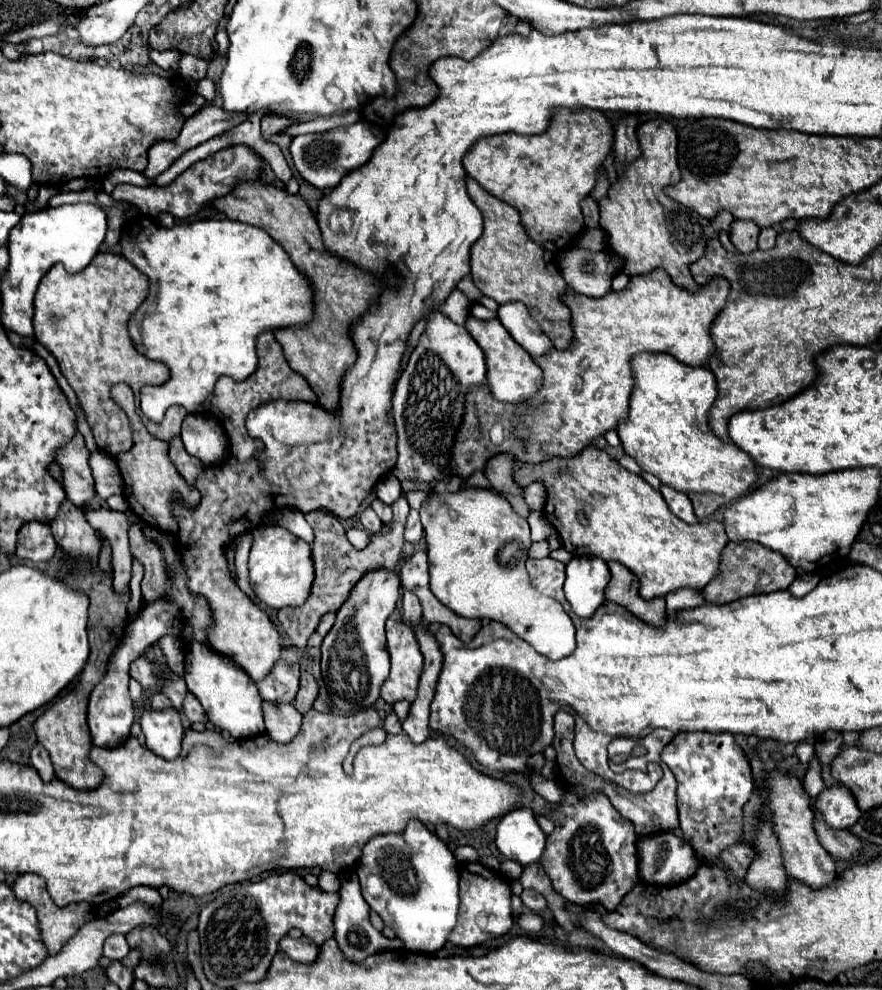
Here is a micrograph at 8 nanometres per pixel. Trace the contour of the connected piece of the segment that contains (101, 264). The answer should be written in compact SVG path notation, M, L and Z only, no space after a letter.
M99 252L81 272L69 274L63 264L55 264L41 280L35 294L33 328L37 340L57 358L63 376L75 390L85 418L93 430L99 448L111 456L127 452L133 446L129 422L121 432L107 430L109 392L115 384L125 382L139 396L145 384L165 384L171 378L163 362L139 354L129 336L129 318L149 294L149 278L143 276L129 260L117 254Z

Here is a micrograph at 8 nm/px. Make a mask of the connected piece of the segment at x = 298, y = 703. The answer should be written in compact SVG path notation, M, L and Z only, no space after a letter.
M301 672L301 688L299 688L299 694L297 694L297 698L295 698L295 708L301 712L301 714L305 714L305 712L309 712L311 710L311 706L313 706L313 702L315 702L315 698L317 698L317 692L319 692L319 686L317 686L317 680L313 678L313 674L309 674L309 672Z

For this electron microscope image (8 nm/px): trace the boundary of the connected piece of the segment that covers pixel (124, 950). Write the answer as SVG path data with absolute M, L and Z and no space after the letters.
M111 934L107 936L105 940L105 946L103 946L103 954L111 960L121 960L123 956L129 954L129 944L127 944L127 938L125 934Z

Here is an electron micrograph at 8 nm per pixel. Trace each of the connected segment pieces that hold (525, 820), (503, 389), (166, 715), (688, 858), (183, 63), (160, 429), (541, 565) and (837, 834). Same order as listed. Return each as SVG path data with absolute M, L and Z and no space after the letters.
M523 806L507 812L499 820L495 844L505 858L529 866L541 860L545 838L547 836L535 820L535 812L529 806Z
M469 316L465 322L465 328L471 332L471 336L477 340L477 344L487 354L487 372L489 372L487 384L489 384L489 390L495 400L521 404L521 402L529 402L541 390L541 386L543 386L541 368L535 364L533 356L525 348L515 344L511 334L503 328L503 324L499 320L487 322L487 320L477 320L477 318Z
M175 708L163 712L143 712L141 730L145 734L147 748L157 756L165 760L175 760L181 754L181 740L185 732L181 726L181 716Z
M671 832L651 834L639 842L639 876L649 884L681 884L689 880L697 868L699 862L687 840Z
M179 54L179 72L183 78L193 78L193 80L203 80L207 72L207 62L195 58L195 56L185 56Z
M167 414L167 420L163 420L163 424L151 424L151 422L147 422L147 420L143 420L143 422L145 422L147 430L149 430L155 438L169 442L169 440L173 440L175 436L179 436L179 428L181 428L183 416L185 416L185 414L173 414L173 416Z
M543 558L527 560L527 572L531 578L531 584L541 592L541 594L555 598L561 602L561 606L567 610L567 602L563 596L563 582L565 582L565 564L553 560L553 558Z
M815 816L815 830L819 836L821 846L837 860L853 860L861 856L863 844L857 836L853 836L849 830L833 830L827 828L817 816Z

